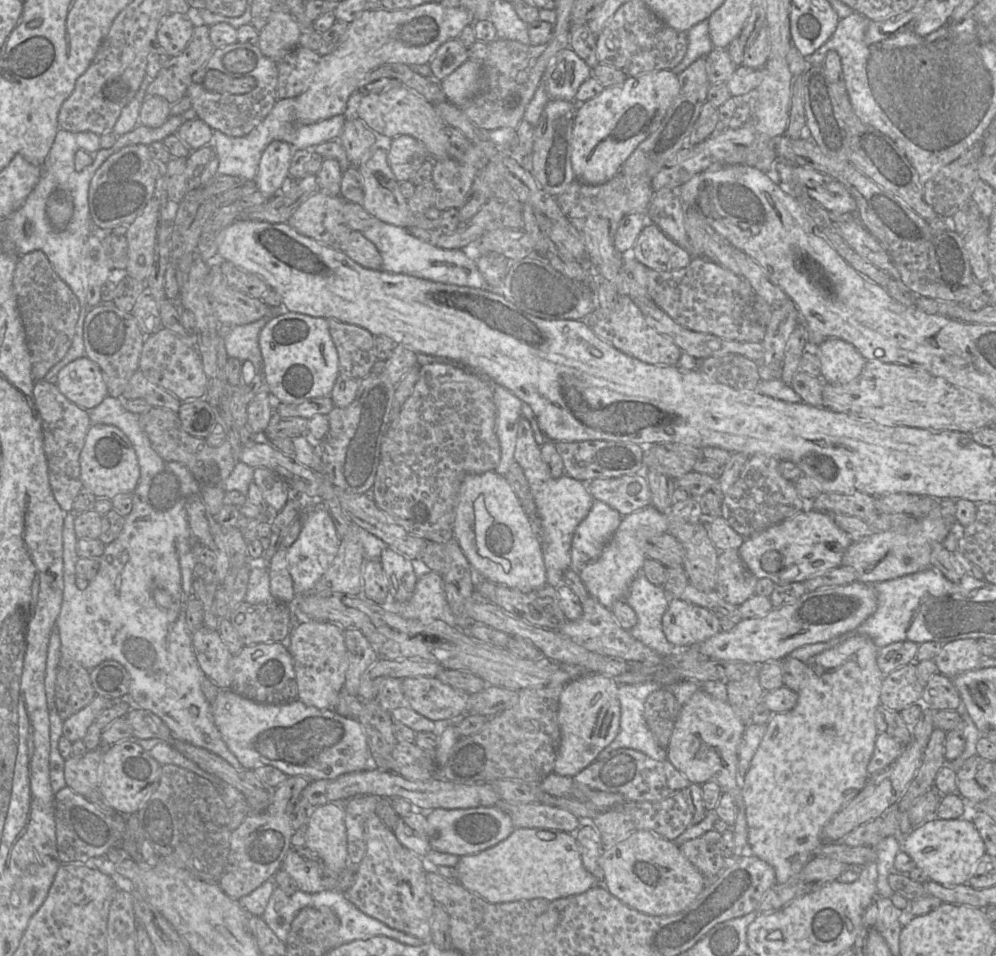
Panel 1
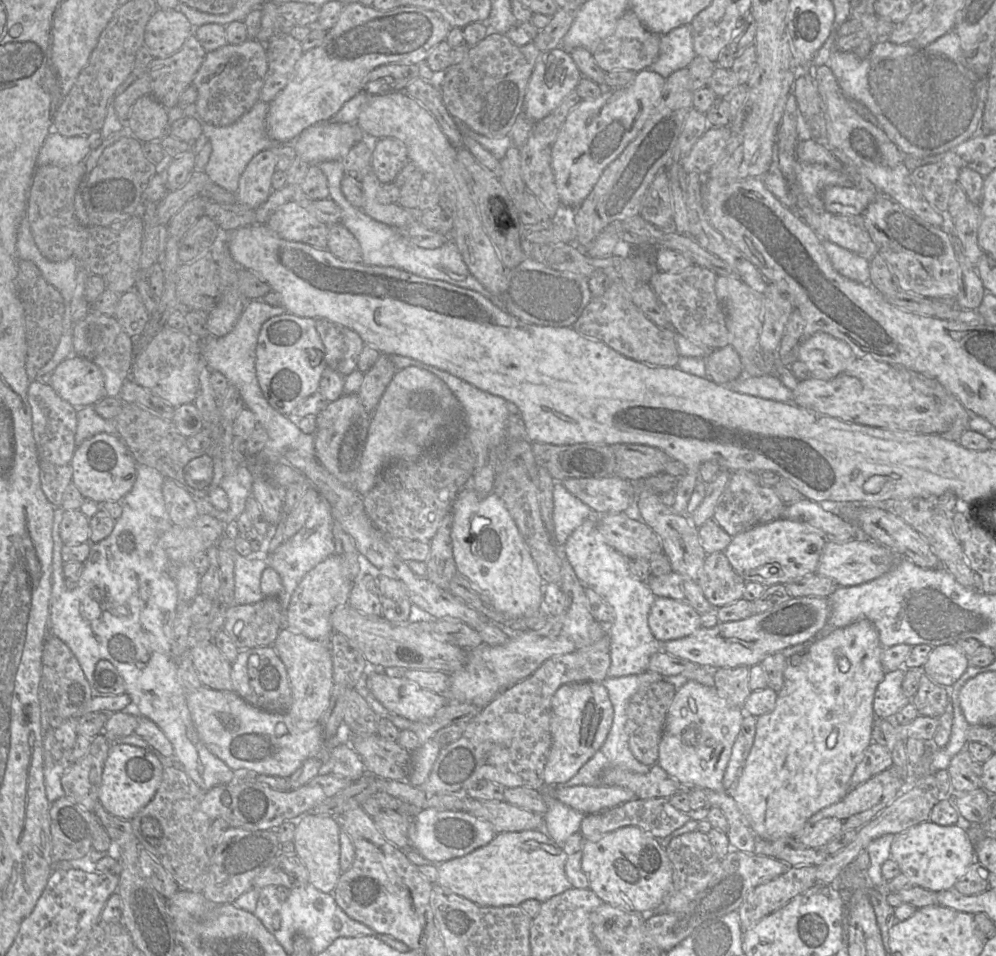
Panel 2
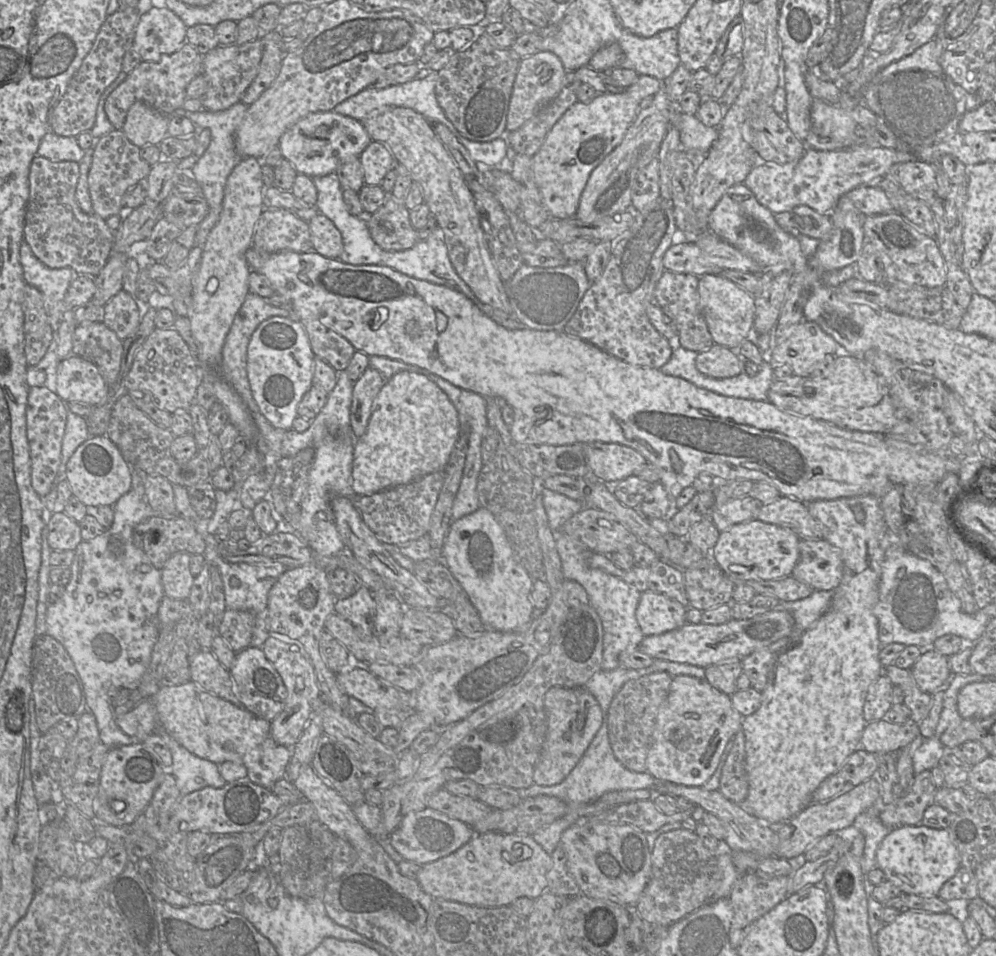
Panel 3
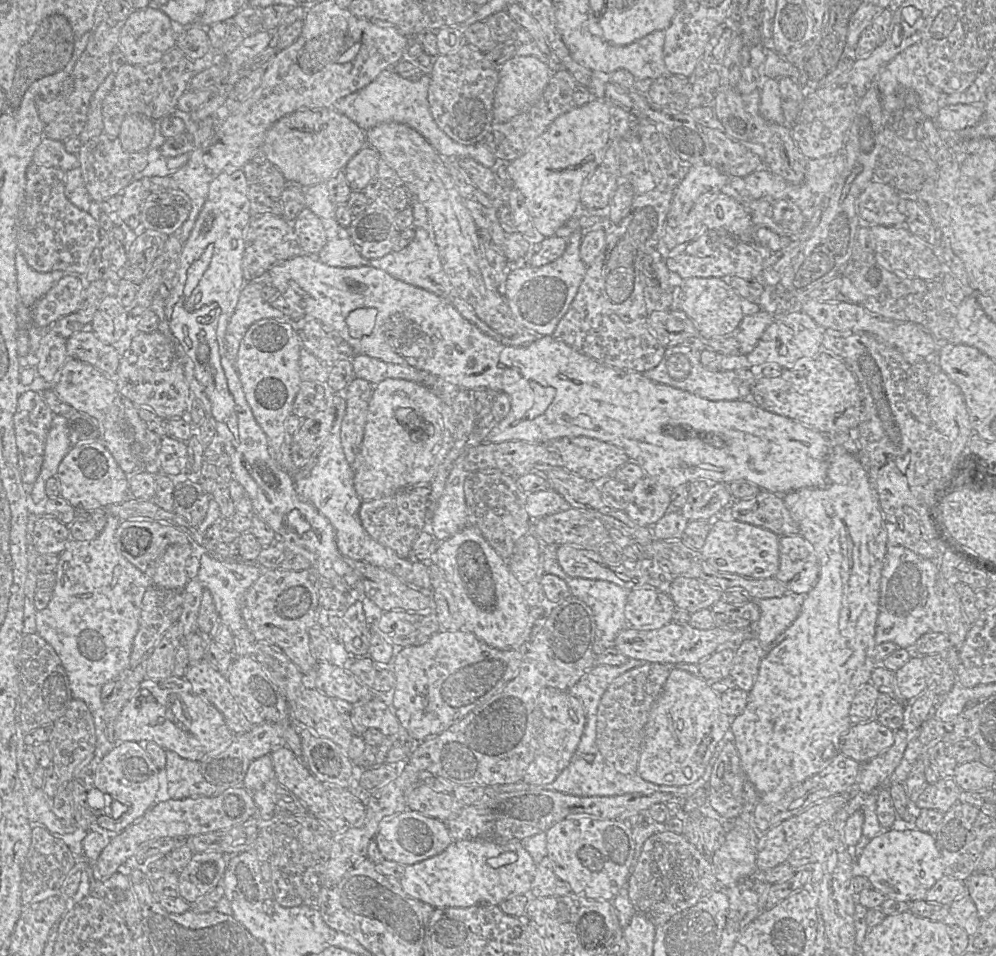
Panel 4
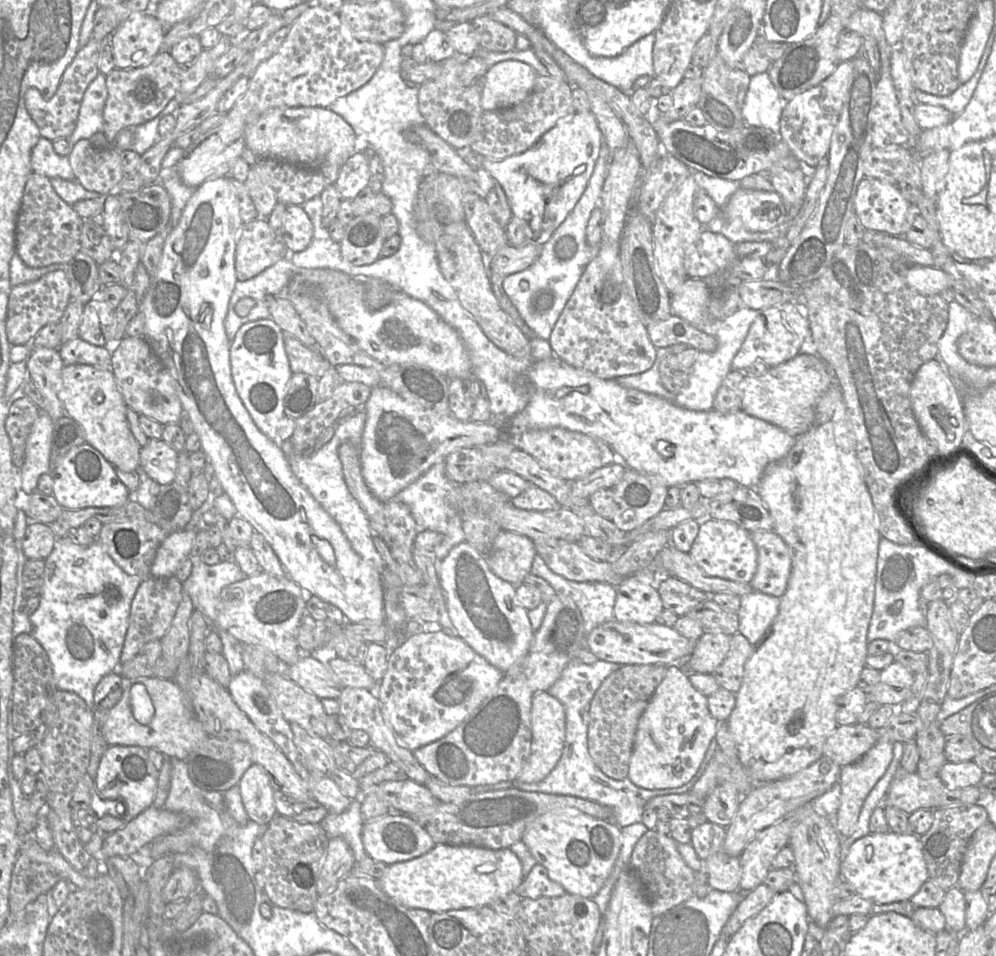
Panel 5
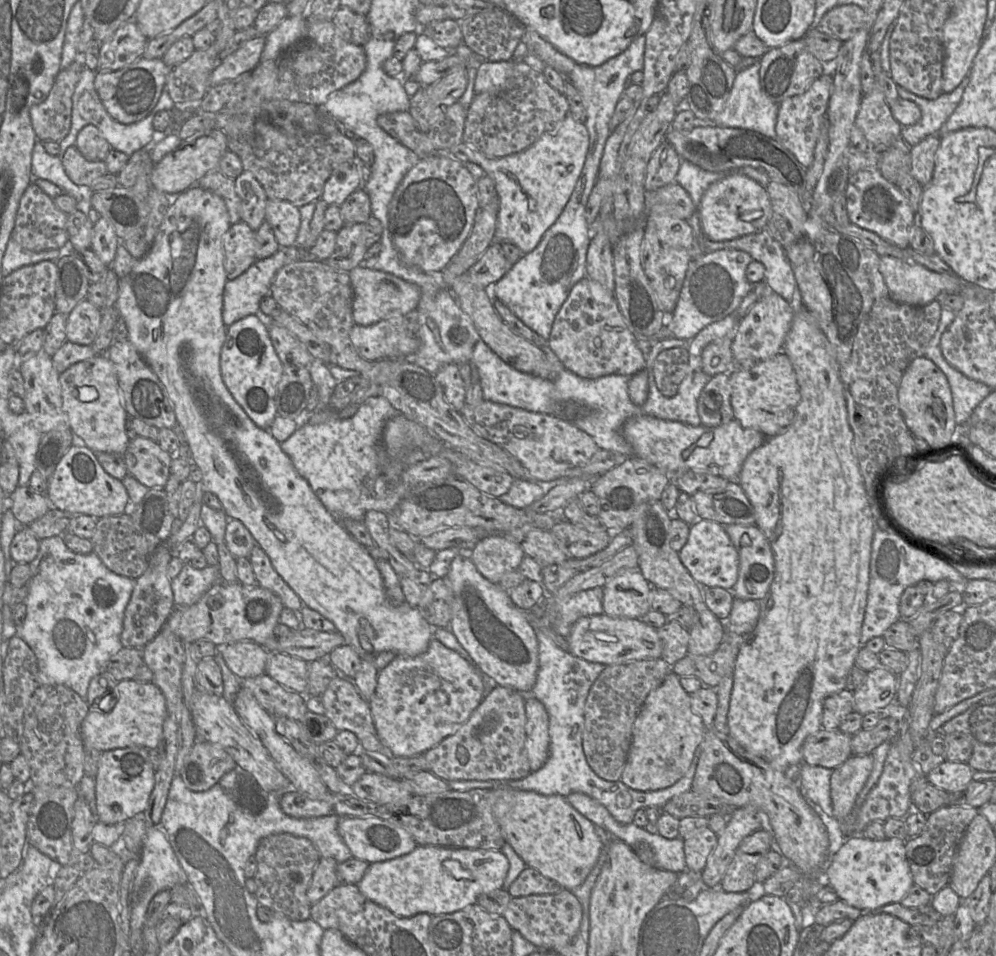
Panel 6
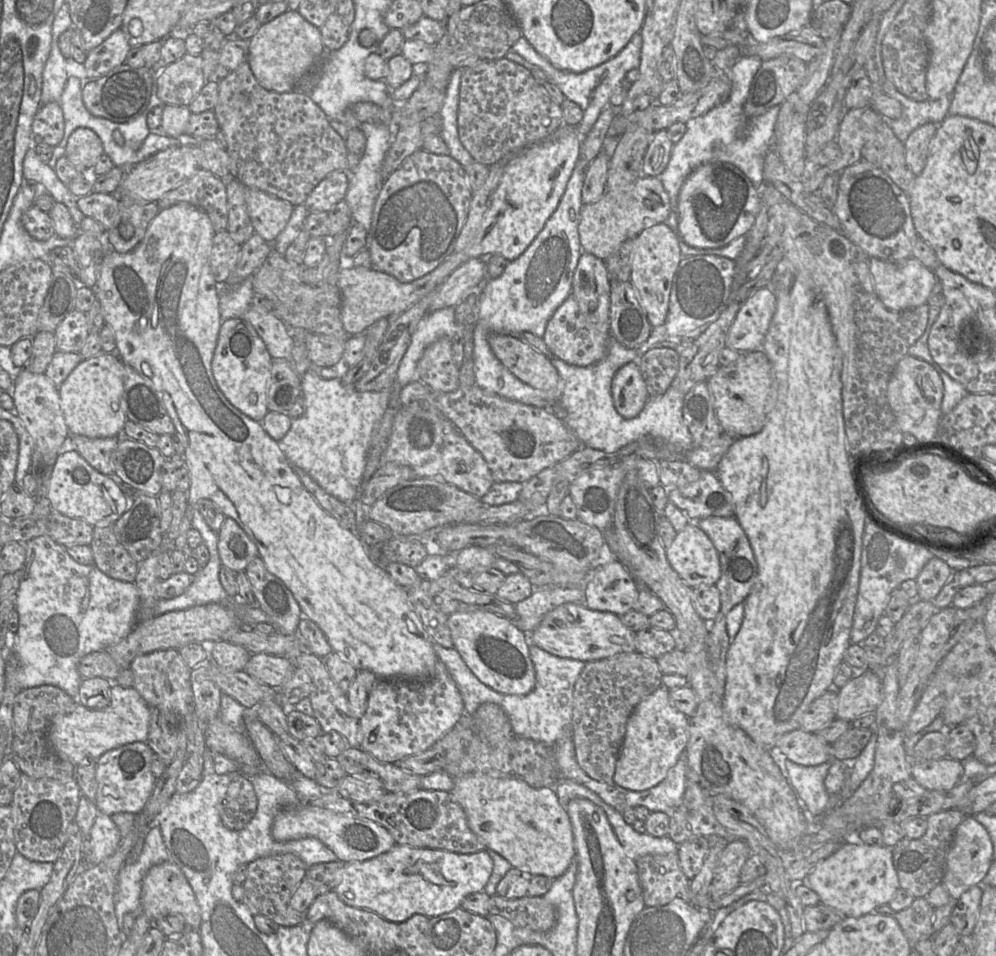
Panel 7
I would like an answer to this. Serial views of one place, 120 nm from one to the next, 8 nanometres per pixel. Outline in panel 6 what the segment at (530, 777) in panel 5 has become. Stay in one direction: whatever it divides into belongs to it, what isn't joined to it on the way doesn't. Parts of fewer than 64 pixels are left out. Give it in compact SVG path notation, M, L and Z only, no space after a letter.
M532 696L525 702L526 740L525 747L531 771L540 769L549 755L549 716L544 705Z

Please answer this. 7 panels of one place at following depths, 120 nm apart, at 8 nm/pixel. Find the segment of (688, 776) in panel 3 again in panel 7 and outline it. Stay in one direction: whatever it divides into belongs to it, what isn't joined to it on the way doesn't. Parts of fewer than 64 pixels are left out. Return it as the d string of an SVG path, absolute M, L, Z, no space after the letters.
M661 685L644 698L632 711L626 724L626 733L616 761L613 783L632 791L643 791L659 784L679 759L689 741L690 718L674 708L669 700L669 689Z

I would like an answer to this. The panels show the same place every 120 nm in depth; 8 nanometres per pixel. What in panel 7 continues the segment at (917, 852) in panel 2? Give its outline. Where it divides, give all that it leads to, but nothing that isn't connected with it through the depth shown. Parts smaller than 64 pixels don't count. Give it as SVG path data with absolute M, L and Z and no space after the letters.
M853 838L842 842L838 850L819 863L803 879L803 885L818 894L821 904L832 907L844 917L863 916L881 905L887 905L900 888L898 875L893 865L891 848L885 845L867 845Z

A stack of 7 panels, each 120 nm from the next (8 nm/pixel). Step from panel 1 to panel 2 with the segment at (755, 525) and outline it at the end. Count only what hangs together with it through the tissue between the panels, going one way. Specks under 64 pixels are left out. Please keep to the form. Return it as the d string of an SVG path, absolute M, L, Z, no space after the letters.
M739 470L731 474L716 505L713 520L733 537L747 529L780 518L785 507L786 504L773 487L760 485L757 472Z

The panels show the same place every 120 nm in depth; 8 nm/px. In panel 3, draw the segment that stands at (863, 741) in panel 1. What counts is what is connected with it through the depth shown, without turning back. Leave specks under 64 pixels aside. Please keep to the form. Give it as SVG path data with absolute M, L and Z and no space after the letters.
M863 495L843 497L834 500L816 500L806 504L810 514L825 526L824 540L840 550L844 563L844 570L841 583L833 590L832 601L827 612L818 619L815 625L811 626L810 629L802 634L798 643L788 645L780 652L774 654L774 663L768 673L767 684L764 690L761 691L761 705L756 712L743 717L742 720L741 730L745 736L745 767L749 789L747 798L741 805L745 806L755 817L772 825L779 825L787 822L812 804L812 794L814 790L825 778L837 772L846 758L859 748L860 739L867 724L863 717L865 698L870 685L883 674L884 669L879 657L883 645L879 641L878 618L874 613L874 608L879 600L879 582L882 572L882 563L891 542L894 542L894 535L889 531L884 521L879 499L873 495Z

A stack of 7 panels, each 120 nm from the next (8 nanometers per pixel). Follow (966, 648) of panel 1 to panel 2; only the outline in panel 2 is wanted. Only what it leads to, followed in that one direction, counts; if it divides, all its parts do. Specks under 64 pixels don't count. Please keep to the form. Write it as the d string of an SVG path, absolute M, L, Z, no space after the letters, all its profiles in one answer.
M955 644L934 647L923 665L924 674L944 687L953 685L968 668L968 656Z

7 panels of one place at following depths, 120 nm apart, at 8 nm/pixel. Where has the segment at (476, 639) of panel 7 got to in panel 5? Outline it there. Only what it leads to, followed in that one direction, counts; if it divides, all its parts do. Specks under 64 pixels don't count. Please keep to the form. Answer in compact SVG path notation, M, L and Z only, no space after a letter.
M466 541L459 543L438 562L438 577L451 627L475 652L503 673L527 655L534 636L528 610L516 599L516 585L496 576L490 570L483 553Z

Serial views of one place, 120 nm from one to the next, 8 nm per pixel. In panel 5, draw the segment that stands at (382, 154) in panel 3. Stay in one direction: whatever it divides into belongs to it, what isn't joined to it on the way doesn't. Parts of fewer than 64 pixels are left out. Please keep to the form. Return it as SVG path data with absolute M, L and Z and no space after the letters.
M356 150L341 167L334 183L342 200L353 200L371 179L368 160L361 150Z

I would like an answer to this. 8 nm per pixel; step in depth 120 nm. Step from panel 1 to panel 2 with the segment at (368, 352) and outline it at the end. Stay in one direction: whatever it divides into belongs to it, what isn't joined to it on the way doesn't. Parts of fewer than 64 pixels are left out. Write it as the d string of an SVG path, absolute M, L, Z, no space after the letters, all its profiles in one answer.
M318 318L316 330L325 349L327 365L343 376L357 369L358 357L365 346L354 330L326 318Z

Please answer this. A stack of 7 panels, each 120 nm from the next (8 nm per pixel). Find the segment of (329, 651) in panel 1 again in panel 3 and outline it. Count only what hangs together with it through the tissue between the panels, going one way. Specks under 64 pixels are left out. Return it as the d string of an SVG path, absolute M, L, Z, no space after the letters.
M271 634L261 649L280 675L287 692L284 709L270 721L270 734L276 743L293 747L311 716L327 703L321 699L314 669L298 641L281 634Z

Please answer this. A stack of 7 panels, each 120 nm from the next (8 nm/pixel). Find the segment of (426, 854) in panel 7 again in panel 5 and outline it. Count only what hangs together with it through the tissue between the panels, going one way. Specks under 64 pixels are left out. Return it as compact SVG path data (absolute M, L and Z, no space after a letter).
M435 844L419 857L388 865L377 881L401 905L436 913L489 906L500 896L515 892L523 879L522 864L510 848Z

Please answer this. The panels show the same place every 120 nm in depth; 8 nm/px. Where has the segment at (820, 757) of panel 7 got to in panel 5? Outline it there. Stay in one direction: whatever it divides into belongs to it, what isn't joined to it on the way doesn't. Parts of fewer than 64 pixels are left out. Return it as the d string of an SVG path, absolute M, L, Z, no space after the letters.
M867 724L838 726L827 738L823 756L840 766L849 765L859 760L878 740L878 731Z

